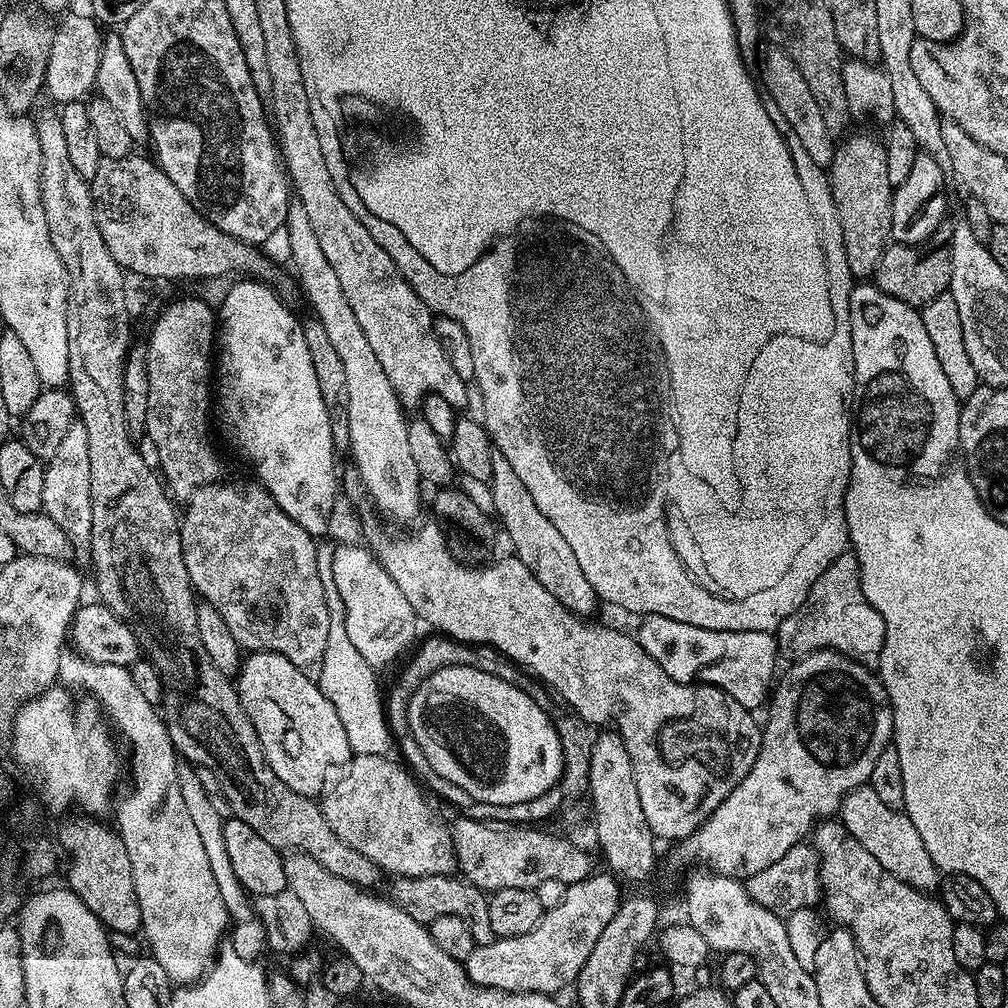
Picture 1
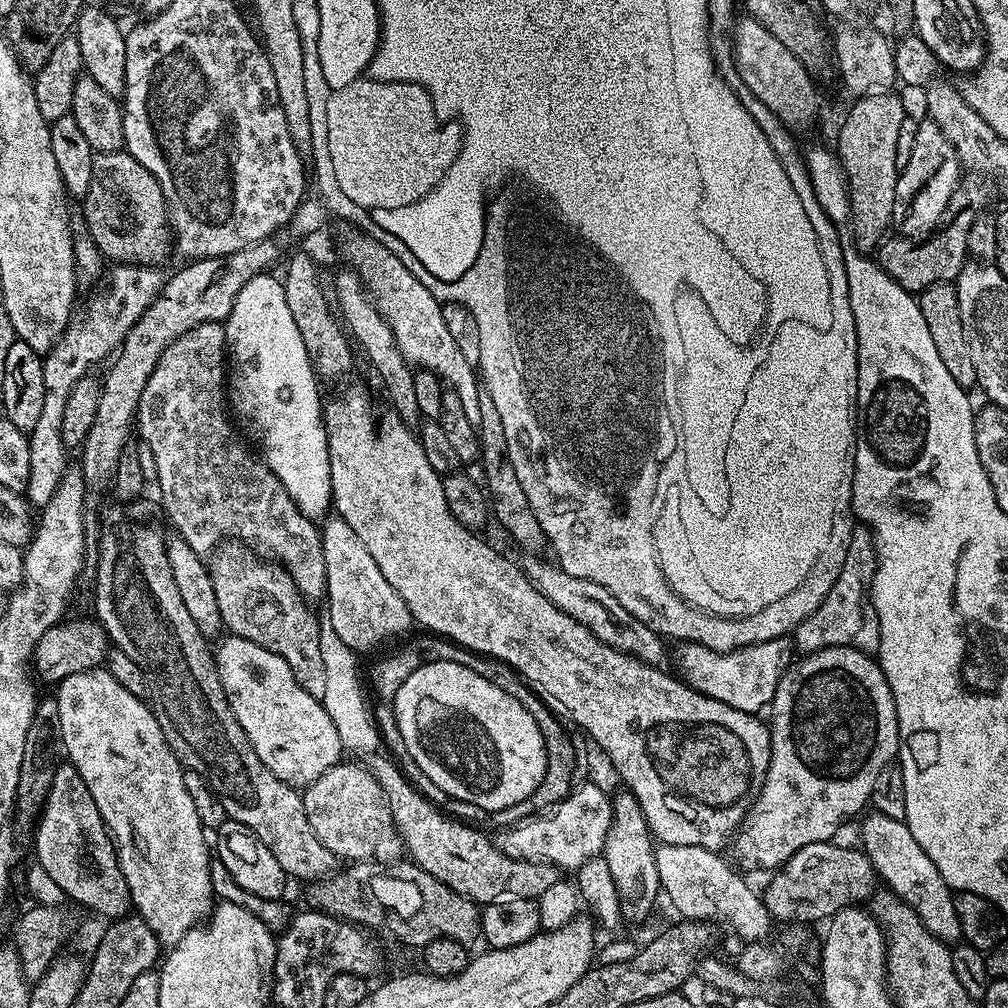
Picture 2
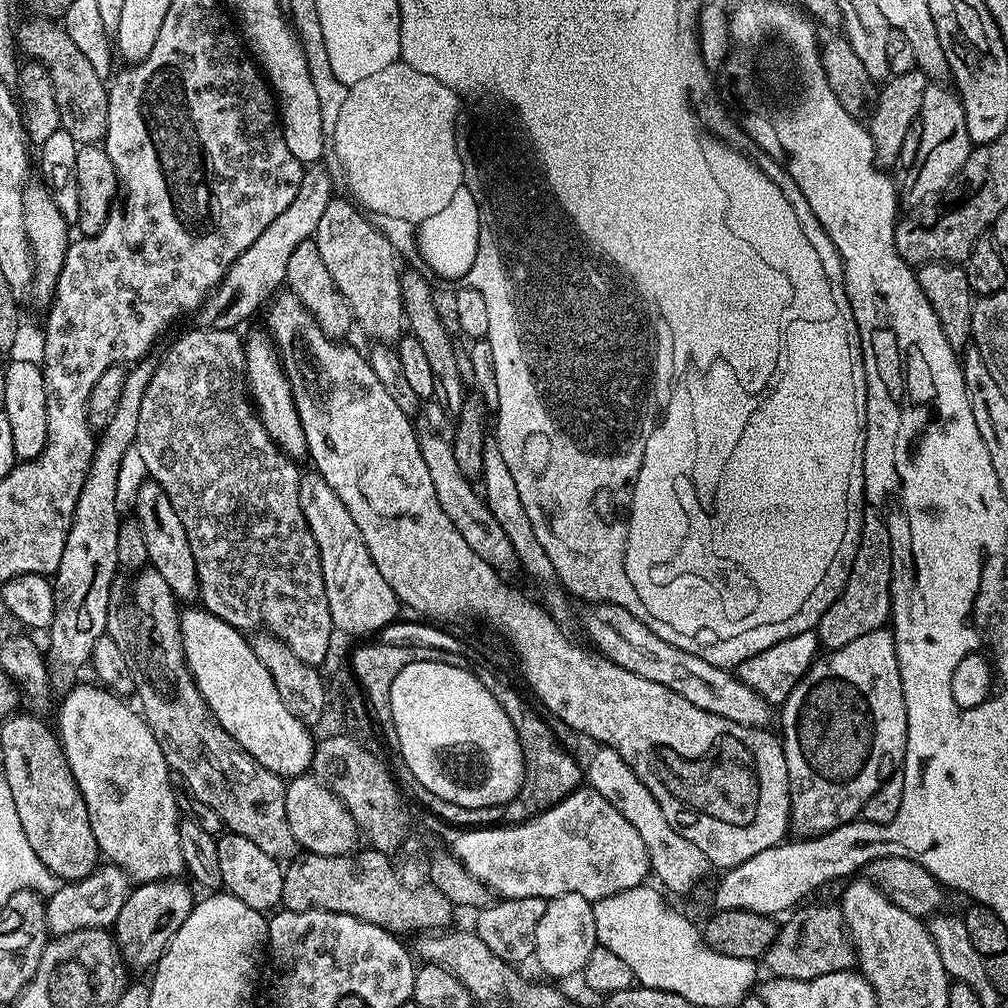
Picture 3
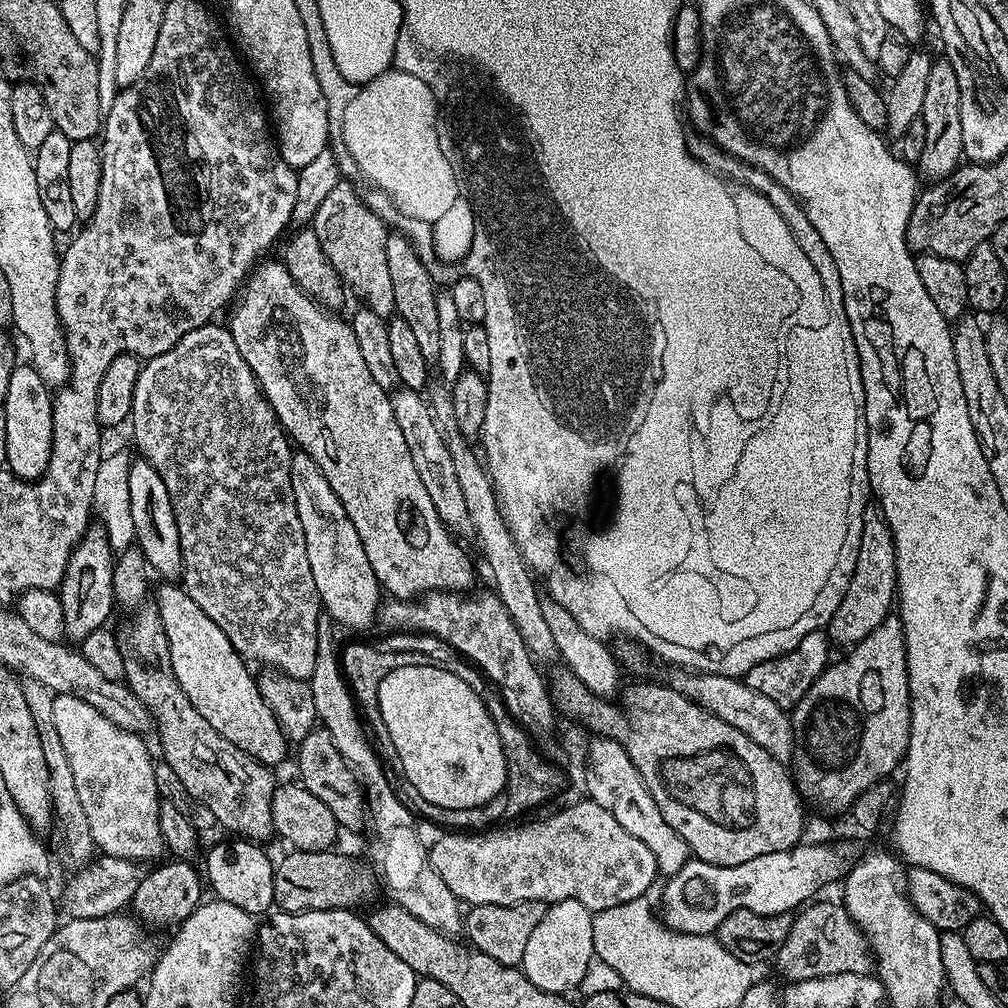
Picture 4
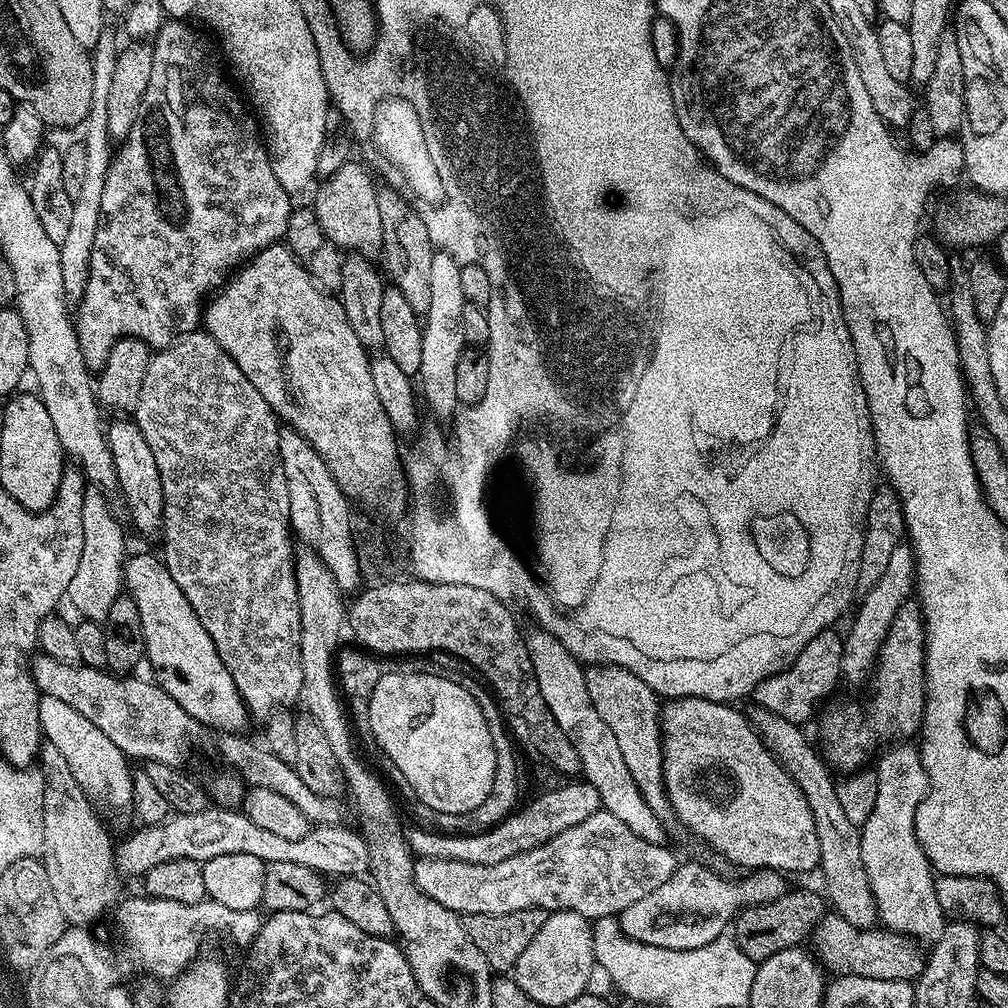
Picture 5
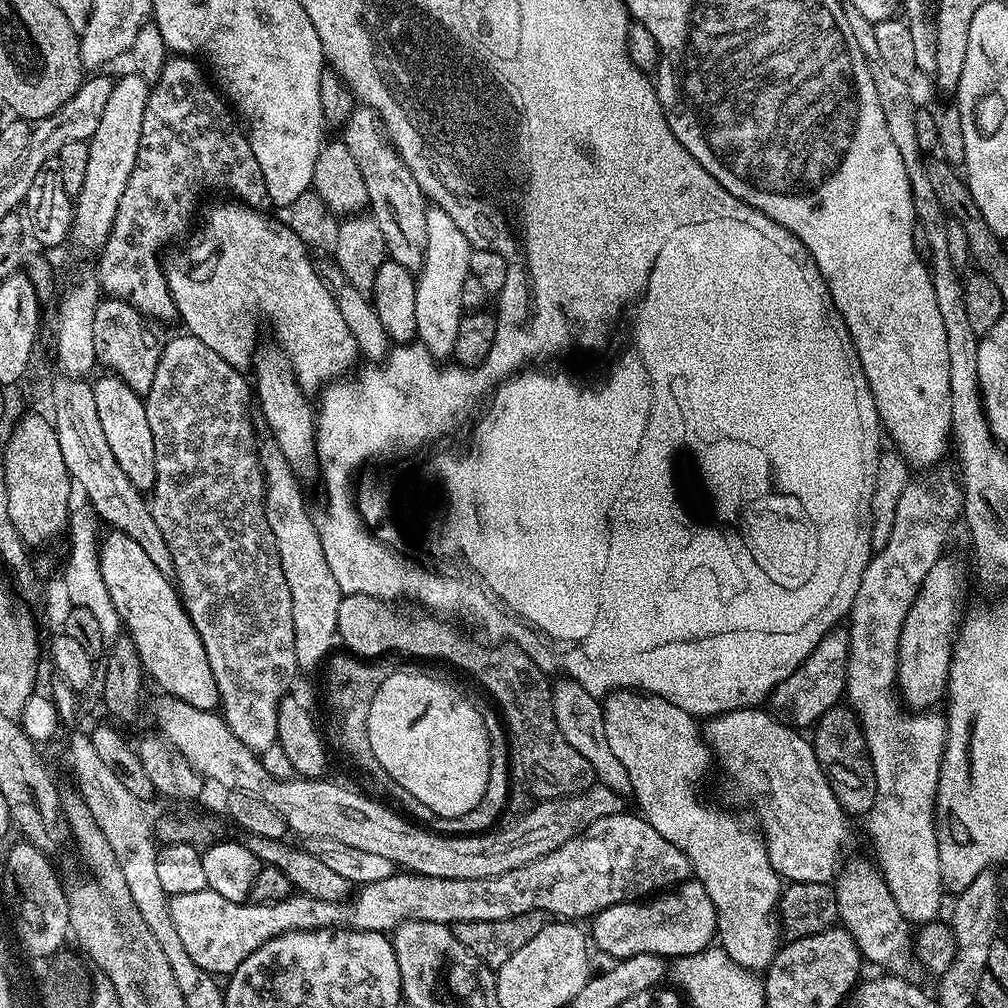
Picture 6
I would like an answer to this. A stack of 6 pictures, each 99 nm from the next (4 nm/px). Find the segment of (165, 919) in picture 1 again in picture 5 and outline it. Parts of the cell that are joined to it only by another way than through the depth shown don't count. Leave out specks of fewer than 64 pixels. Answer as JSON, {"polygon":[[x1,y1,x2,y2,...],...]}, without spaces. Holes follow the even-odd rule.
{"polygon":[[43,695,39,704,38,722,43,739,58,746,62,758,66,758,66,766,70,766,70,774,74,774,78,786,82,786,89,800,97,805,108,800,112,808,127,809,131,805,133,765,129,757,118,750,118,746,114,746,114,742,110,742,110,738,106,738,106,734,102,734,98,726,94,726,94,722,90,722,90,718,84,718,72,706,58,698]]}

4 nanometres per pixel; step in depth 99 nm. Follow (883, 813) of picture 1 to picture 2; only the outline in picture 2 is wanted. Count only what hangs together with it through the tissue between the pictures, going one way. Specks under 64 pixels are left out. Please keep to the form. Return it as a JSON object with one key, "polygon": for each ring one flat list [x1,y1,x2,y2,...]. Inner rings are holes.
{"polygon":[[875,810,869,811,860,822,858,844,873,864,877,877,883,883,885,880,890,891,899,900,906,902,906,906,915,910,922,926,926,926,930,934,934,934,949,946,955,945,961,939,962,933,952,902,953,889,948,887,942,874,938,874,938,866,930,862,926,850,918,846,918,841,914,834,910,834,907,824,903,820,886,818,886,814]]}

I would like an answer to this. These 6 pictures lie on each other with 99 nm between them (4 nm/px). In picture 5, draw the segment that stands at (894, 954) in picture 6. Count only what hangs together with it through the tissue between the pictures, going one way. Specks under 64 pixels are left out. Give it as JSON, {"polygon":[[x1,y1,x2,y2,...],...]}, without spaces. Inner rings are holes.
{"polygon":[[755,707,754,712,750,714,750,719,752,721,752,725,756,728,756,733,762,738,762,742,769,748,772,752,772,755,776,757,777,762,780,763,784,769,790,774,790,778,793,782,796,783,802,790,804,797,806,798,806,802,810,806,810,812,814,814,814,830,818,830,818,850,820,851,820,867,818,869,819,875,824,875,824,888,823,891,826,893,826,900,829,905,832,904,834,907,835,915,842,916,846,918,848,922,853,924,854,926,858,926,859,928,875,928,878,924,878,917,876,915,876,903,874,902,874,894,870,890,870,882,866,878,866,870,862,866,862,846,860,845,860,828,854,822,850,822,850,817,842,811,842,802,838,802,838,790,836,789,836,780,834,779,834,772,831,767,826,763,823,755,814,747,812,749,812,744,808,741,808,736,804,733,805,729,801,727,799,724,795,724,794,722,790,722,786,718,780,718,778,714,774,714,773,712,767,711,765,708]]}

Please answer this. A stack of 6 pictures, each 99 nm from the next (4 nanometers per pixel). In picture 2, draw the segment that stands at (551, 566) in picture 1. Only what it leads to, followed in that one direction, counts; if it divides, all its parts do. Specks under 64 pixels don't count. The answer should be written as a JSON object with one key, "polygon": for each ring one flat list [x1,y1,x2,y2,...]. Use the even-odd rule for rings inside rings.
{"polygon":[[483,386,478,390,478,407,480,417,476,423,480,438,478,453,479,467,484,467,484,476,488,479,486,492,490,497,490,508,497,520,528,554,536,554,545,547,546,541,542,526,538,526,538,518,530,510,530,502,526,498,526,490,522,490,522,482,518,482,518,474,514,470,514,462,510,462,510,450,506,446,506,430,502,430,502,418,494,407,494,398,490,398,490,390]]}

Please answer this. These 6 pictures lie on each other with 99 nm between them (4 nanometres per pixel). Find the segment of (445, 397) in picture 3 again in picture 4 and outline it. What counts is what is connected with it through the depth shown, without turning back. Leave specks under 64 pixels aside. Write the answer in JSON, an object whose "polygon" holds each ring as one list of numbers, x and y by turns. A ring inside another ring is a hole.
{"polygon":[[395,230,389,231,386,238,386,262,390,265,390,279,394,285,395,315,402,318,402,322,410,325,416,337,422,358,430,362,439,361,438,354,438,295,437,281,423,265,424,256,417,246,404,236,404,233]]}

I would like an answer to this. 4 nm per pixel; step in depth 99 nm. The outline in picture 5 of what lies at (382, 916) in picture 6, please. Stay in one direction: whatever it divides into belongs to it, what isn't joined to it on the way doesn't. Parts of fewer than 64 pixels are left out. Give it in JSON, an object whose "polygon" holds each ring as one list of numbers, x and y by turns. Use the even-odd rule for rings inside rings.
{"polygon":[[601,810,590,814,586,822,570,826,570,830,562,830,562,834,550,838,550,842,534,846,522,854,514,854,506,858,506,862,471,864,421,856,414,863,414,882,422,894,434,898,434,902,461,917,470,914,514,914,514,910,544,908,548,913,577,912,593,922,607,916,619,917,626,906,634,906,638,898,646,898,646,894,658,890,658,886,674,874,677,866,678,859,668,846,640,838,634,830,630,830,630,826,618,822,614,814],[147,894,139,895,129,900,121,899,115,905,116,924,121,934,132,943,132,952,141,970,149,972,152,975,149,977,160,982,171,981,197,959,201,955,200,947,204,939,211,932,243,946,251,945,252,939,260,933,262,916,256,910,230,910,230,906,222,906,207,898,197,904,187,904]]}

